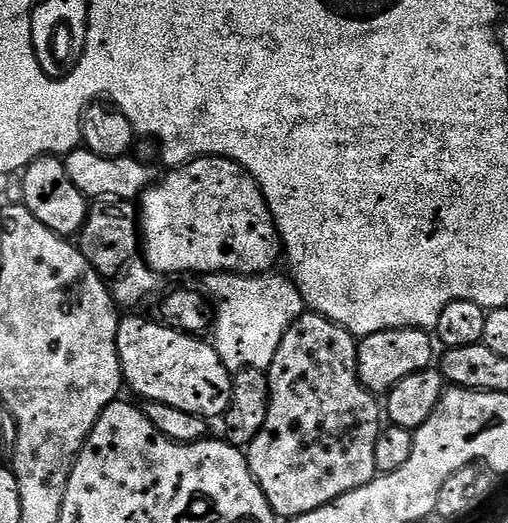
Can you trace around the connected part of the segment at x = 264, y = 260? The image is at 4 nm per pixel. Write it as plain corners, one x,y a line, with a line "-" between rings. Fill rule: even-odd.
210,156
194,158
191,162
186,162
184,166
167,172
167,175
163,174
161,180
156,181
144,190
138,199
137,217
141,231
142,257
159,276
163,276
163,274
200,274
200,276
208,274
265,274
276,269
275,261
281,258
284,253
283,241
279,238
279,230
275,227
275,221
269,212
261,188
242,166
238,166
236,162
228,158
213,158

